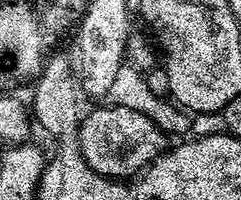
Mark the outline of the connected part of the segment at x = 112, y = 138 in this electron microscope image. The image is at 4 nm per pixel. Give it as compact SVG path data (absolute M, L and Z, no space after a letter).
M101 104L98 110L80 119L75 135L83 160L105 178L129 180L153 163L167 149L167 135L159 129L143 112L112 104Z

